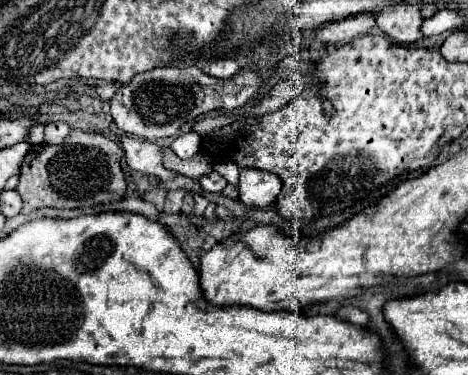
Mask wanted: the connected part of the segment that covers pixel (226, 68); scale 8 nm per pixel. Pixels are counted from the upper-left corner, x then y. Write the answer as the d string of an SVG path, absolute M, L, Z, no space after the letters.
M221 58L221 60L215 60L211 66L209 66L209 74L215 76L215 78L229 78L233 76L235 72L239 70L239 64L231 58Z

